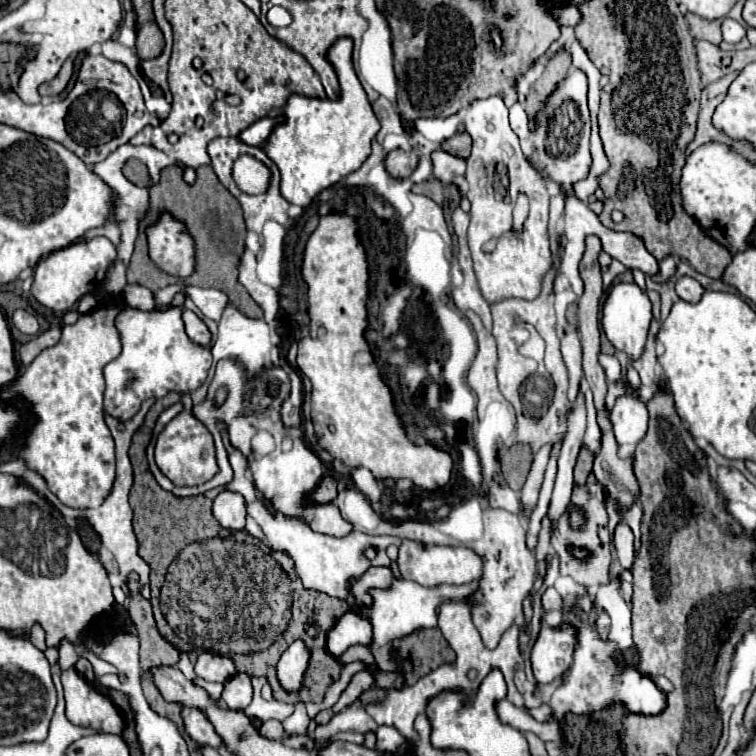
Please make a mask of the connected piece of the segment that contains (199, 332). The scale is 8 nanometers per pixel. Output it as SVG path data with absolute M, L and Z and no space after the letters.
M186 310L182 314L184 318L184 326L186 326L186 334L188 338L194 342L194 344L200 344L200 346L208 346L210 344L210 330L208 326L192 312L192 310Z

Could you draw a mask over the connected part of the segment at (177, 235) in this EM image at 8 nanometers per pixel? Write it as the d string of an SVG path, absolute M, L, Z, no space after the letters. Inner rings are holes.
M160 212L158 220L146 228L146 240L148 256L158 266L158 270L178 278L188 278L194 274L194 238L188 230L182 228L178 218L170 218L170 214Z

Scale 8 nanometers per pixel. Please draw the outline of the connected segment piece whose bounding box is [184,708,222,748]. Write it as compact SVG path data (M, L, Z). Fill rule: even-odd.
M192 708L190 714L184 718L186 724L186 732L190 734L190 738L198 744L208 744L212 748L220 748L222 738L216 734L214 726L210 724L210 720L206 718L206 714L202 710Z

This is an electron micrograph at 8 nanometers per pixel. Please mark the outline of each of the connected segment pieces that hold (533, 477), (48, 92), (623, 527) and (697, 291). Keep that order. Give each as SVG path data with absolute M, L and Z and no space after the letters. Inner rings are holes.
M550 445L543 446L538 453L534 456L534 464L532 464L532 470L530 470L530 476L522 488L522 508L524 508L524 516L530 518L532 510L536 508L536 502L538 502L538 492L540 492L540 486L542 486L542 478L544 478L544 470L546 470L546 462L548 462L551 451Z
M68 58L68 60L64 62L62 70L58 72L58 76L56 76L54 80L50 80L50 82L46 82L46 84L40 86L40 94L42 94L42 96L58 96L58 94L68 86L70 76L72 76L72 60Z
M620 522L616 526L614 546L616 546L616 556L622 564L622 568L624 570L632 568L632 564L634 564L634 536L632 536L632 530L628 528L628 524Z
M680 278L678 284L676 284L676 292L678 296L684 300L684 302L698 302L698 298L702 298L704 290L702 290L702 284L696 282L694 278Z

